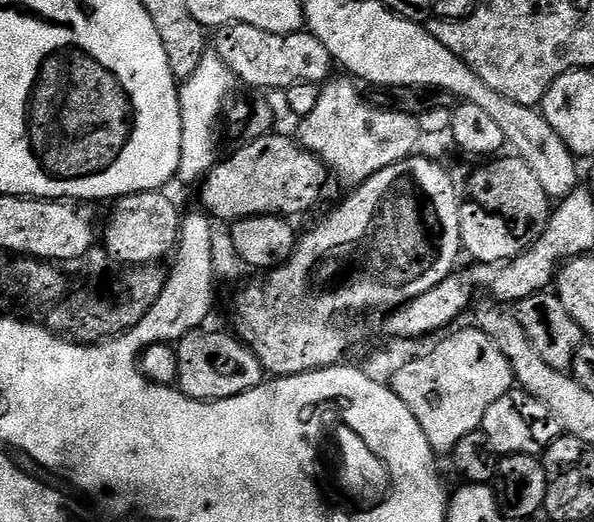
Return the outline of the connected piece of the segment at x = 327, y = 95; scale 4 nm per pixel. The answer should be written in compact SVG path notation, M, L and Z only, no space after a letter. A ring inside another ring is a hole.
M329 79L320 85L314 111L299 118L298 144L301 149L309 149L335 180L337 177L347 187L355 187L370 179L370 175L413 156L417 152L416 144L422 141L422 134L417 118L391 113L372 104L356 90L355 80L336 80Z

